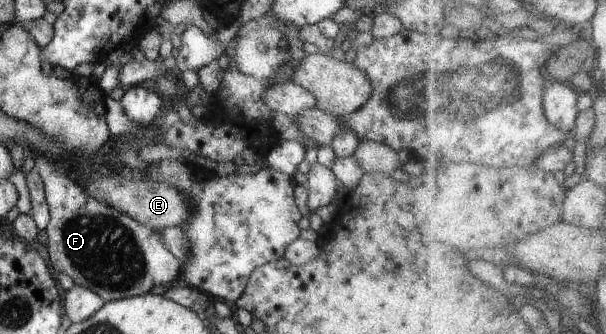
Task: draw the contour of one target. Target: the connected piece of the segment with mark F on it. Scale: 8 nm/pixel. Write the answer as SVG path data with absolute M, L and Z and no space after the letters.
M33 153L32 157L33 169L37 171L44 184L50 214L45 228L48 236L47 254L49 264L57 274L60 272L67 274L73 279L75 285L98 294L106 302L149 293L153 286L161 286L161 284L170 286L181 274L182 264L170 250L167 250L167 246L163 244L156 230L139 224L135 219L121 214L107 203L85 194L63 165L52 163L49 157L44 157L41 153Z

